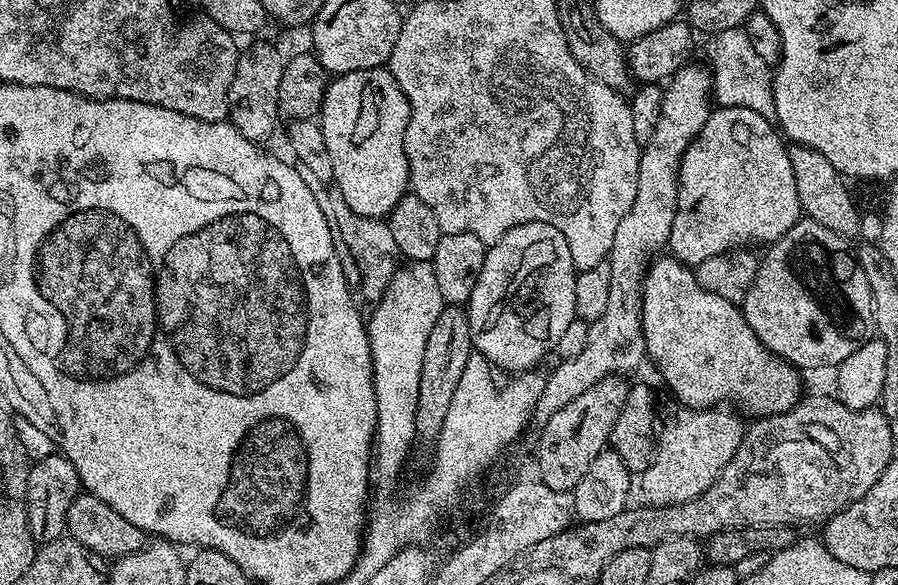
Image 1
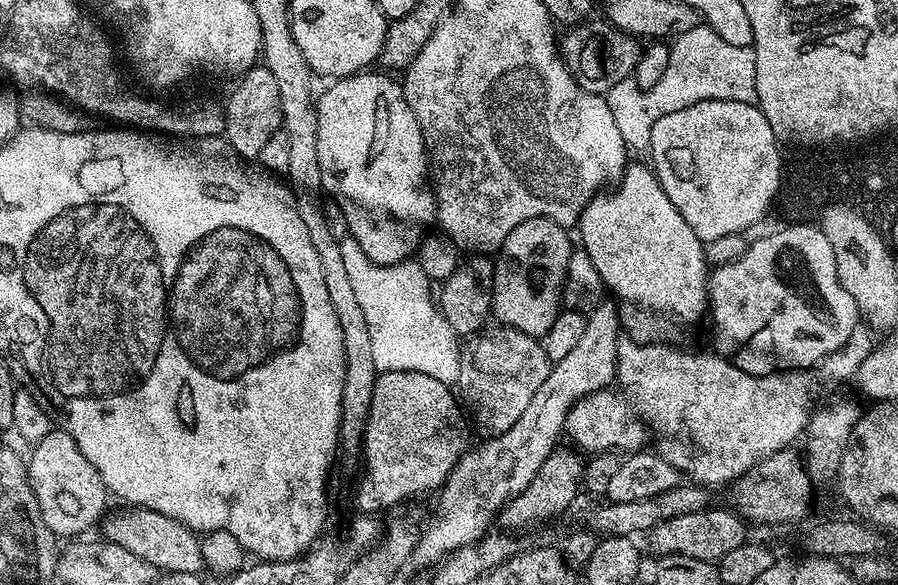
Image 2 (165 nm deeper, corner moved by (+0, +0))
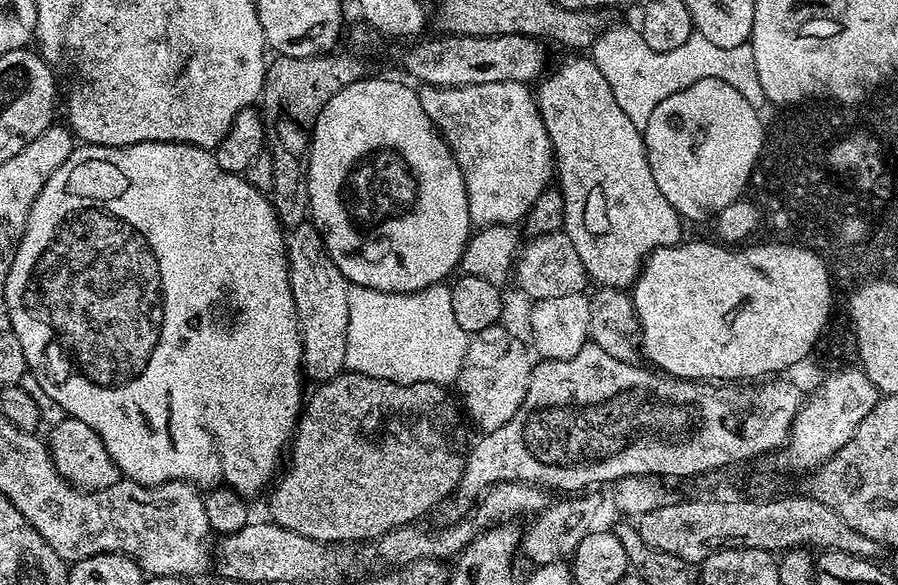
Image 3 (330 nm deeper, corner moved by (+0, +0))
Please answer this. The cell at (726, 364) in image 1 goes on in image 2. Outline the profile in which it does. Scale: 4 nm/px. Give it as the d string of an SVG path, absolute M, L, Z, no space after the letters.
M629 163L628 167L624 169L623 176L613 187L617 188L612 193L601 191L599 194L593 195L592 199L585 204L578 221L578 229L580 228L579 247L588 255L590 262L594 262L594 268L598 270L605 289L610 293L611 299L616 305L620 313L620 327L623 335L634 342L658 344L665 339L664 332L670 331L672 324L676 328L688 328L691 324L698 323L703 316L705 319L706 313L709 311L708 277L710 265L704 258L705 241L700 240L698 234L694 234L694 230L690 230L686 218L682 218L682 214L678 214L678 210L674 210L674 202L670 202L670 198L666 198L666 190L662 190L660 179L656 176L655 171L647 163L644 164Z

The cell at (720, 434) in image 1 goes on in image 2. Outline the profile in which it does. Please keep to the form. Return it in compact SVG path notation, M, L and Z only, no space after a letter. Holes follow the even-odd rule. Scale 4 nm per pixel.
M858 330L844 346L836 351L835 356L828 356L824 360L819 360L818 363L803 370L781 370L778 372L771 372L765 376L755 376L754 374L746 374L746 370L738 370L738 366L734 366L724 356L717 356L711 351L708 352L679 352L676 348L671 348L668 342L661 342L658 344L643 344L642 342L634 342L627 338L622 338L618 342L618 362L616 363L616 379L615 383L618 385L619 391L623 392L629 400L632 401L632 407L636 409L636 413L640 419L644 421L645 425L653 433L656 432L660 435L660 447L658 453L665 459L670 466L677 469L680 474L683 474L689 481L695 482L701 486L713 486L712 484L725 484L731 485L742 474L749 472L752 467L759 460L764 460L767 456L773 456L776 452L783 452L792 444L796 439L801 439L802 433L808 426L810 417L810 409L808 407L812 404L812 392L816 392L820 388L820 384L826 391L832 392L839 384L844 384L853 379L859 367L862 366L866 358L869 358L872 350L874 349L874 342L867 336L869 333L864 330ZM848 356L848 361L841 366L840 372L836 369L836 362L844 360Z

